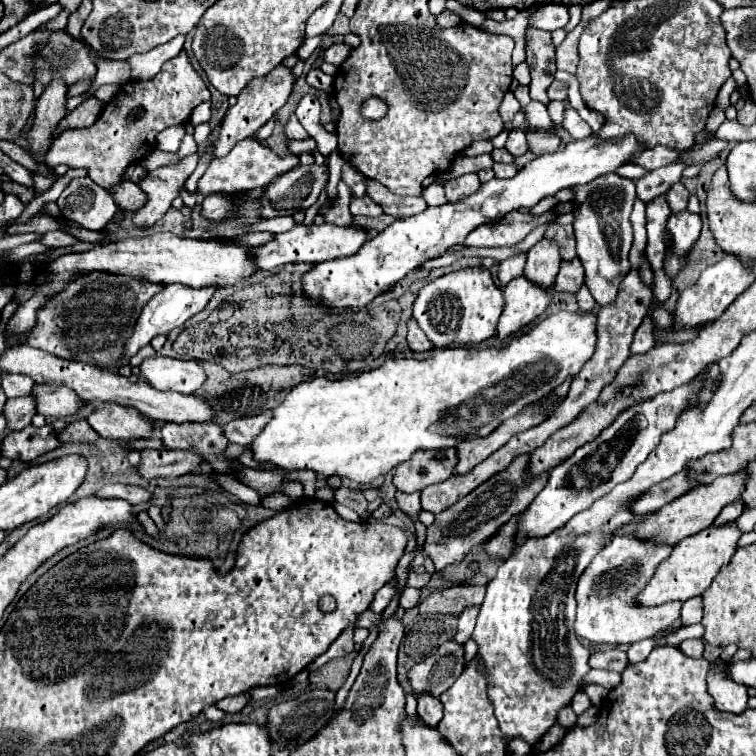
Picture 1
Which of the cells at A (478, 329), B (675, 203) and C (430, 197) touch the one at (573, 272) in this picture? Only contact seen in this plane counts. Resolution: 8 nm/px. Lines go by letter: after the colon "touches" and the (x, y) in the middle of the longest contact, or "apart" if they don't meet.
A: apart
B: apart
C: apart

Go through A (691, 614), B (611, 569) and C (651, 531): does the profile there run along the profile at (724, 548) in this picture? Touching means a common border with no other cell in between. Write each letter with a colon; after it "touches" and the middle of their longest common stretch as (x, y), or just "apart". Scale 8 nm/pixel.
A: touches (691, 597)
B: touches (648, 581)
C: touches (691, 535)

